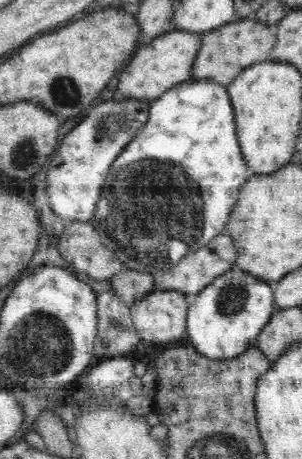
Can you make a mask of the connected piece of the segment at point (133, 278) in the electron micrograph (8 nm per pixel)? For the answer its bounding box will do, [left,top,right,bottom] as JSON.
[109,269,155,307]

